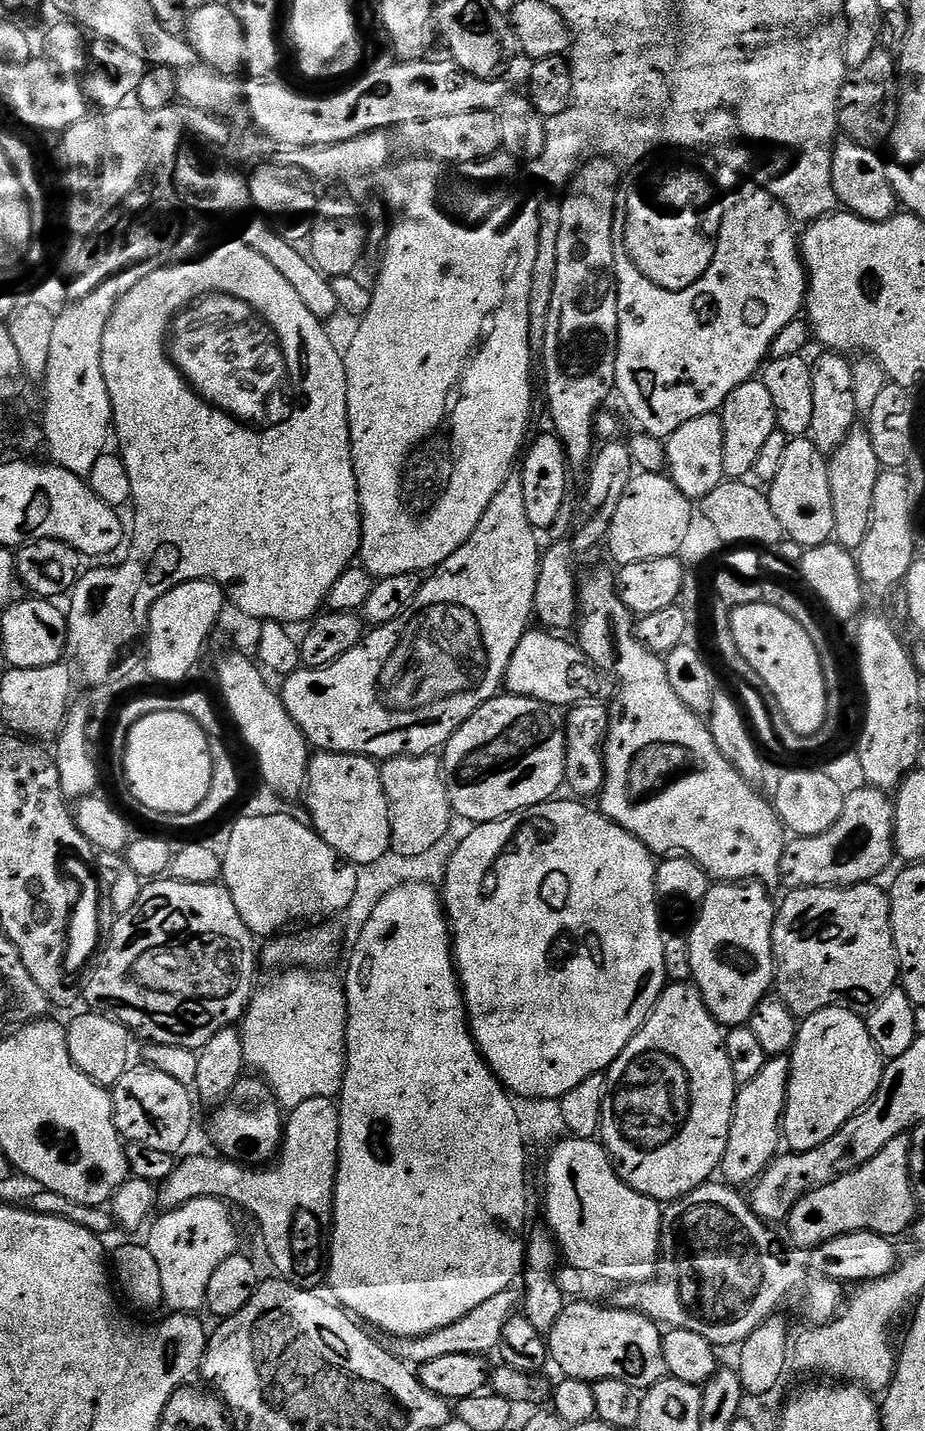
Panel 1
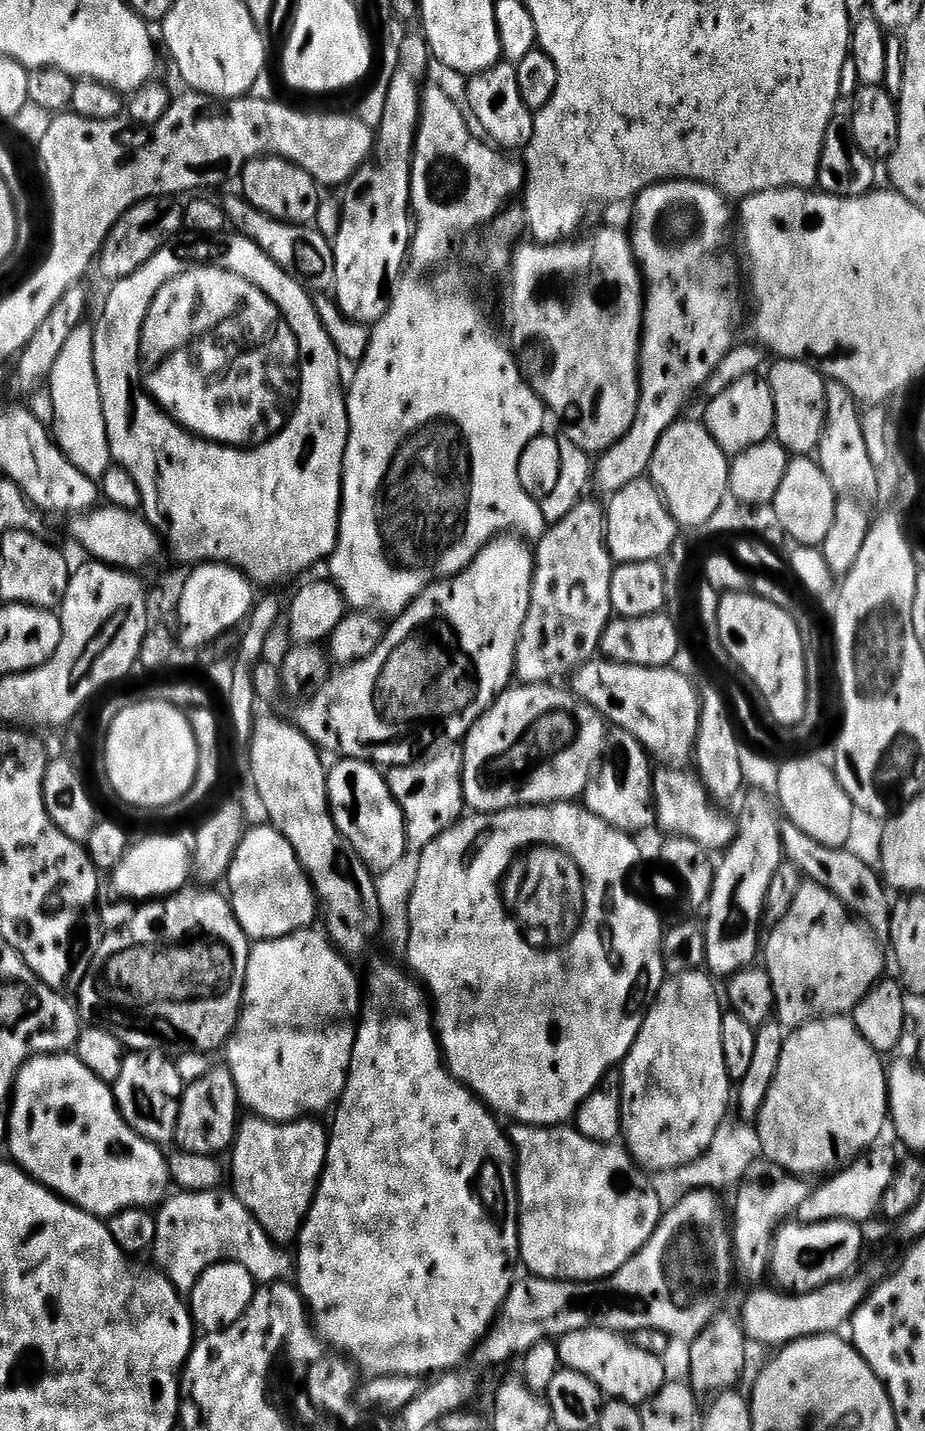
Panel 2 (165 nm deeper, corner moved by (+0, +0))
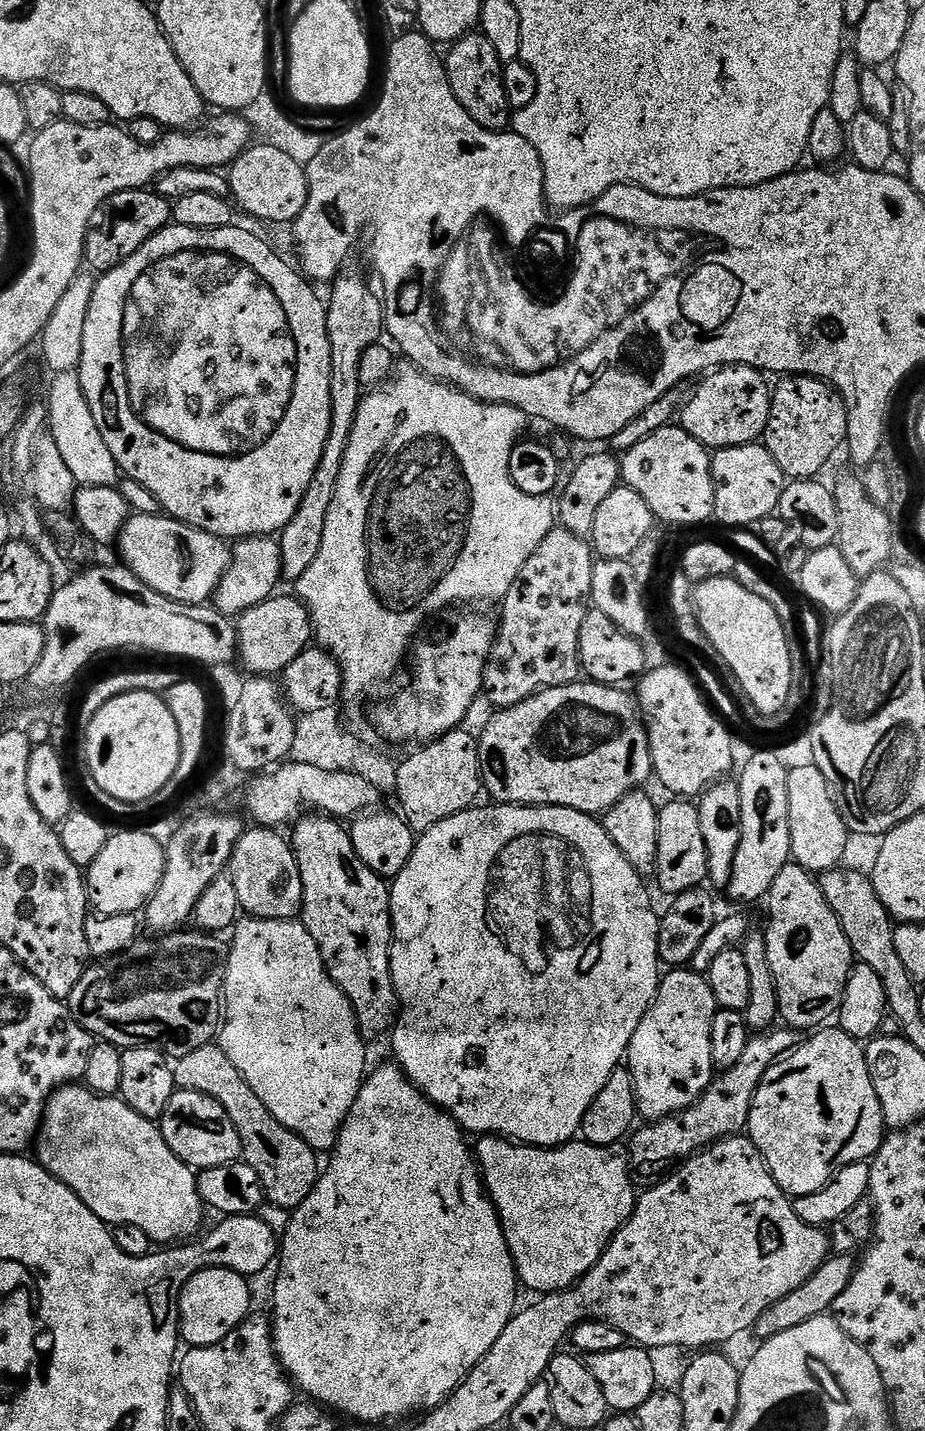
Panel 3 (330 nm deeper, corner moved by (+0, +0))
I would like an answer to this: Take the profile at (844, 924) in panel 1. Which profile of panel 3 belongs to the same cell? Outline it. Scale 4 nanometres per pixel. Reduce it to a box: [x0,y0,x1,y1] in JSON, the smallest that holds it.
[764,862,854,1030]

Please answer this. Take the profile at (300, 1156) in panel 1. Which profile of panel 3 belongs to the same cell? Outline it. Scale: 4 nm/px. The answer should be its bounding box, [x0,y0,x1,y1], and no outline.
[175,1043,322,1210]

